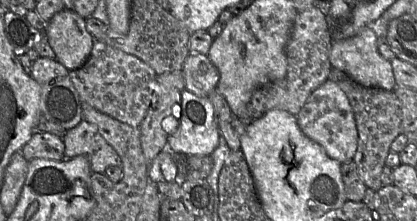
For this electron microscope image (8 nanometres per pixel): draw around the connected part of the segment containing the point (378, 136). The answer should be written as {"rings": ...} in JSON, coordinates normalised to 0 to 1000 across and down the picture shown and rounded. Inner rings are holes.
{"rings":[[[794,303],[787,357],[801,367],[837,452],[859,597],[856,674],[847,729],[873,833],[904,869],[916,851],[914,783],[935,688],[935,656],[962,602],[959,462],[942,407],[928,412],[914,398],[868,389],[808,308]]]}

